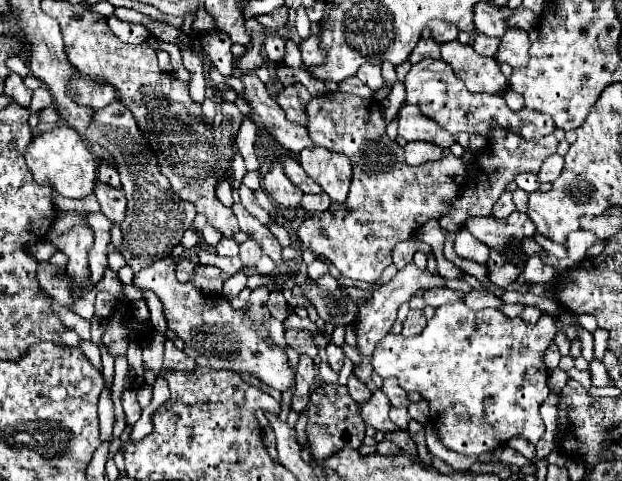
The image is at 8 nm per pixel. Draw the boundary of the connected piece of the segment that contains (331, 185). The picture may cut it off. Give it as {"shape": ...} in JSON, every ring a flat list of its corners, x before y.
{"shape":[[324,147,304,149,300,153,300,165,332,201,346,201,352,181,352,163,344,153,334,153]]}

